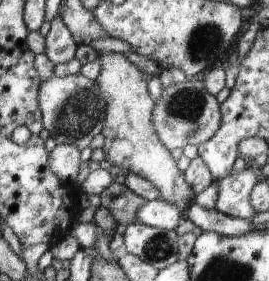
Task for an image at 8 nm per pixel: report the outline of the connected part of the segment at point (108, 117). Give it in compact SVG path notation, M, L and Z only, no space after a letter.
M122 53L98 54L101 71L95 83L106 107L101 133L105 136L103 150L105 160L129 172L148 179L161 192L164 201L175 204L185 216L185 208L196 196L185 181L183 172L176 166L170 151L162 144L155 131L152 115L155 107L153 96L148 92L145 74Z

